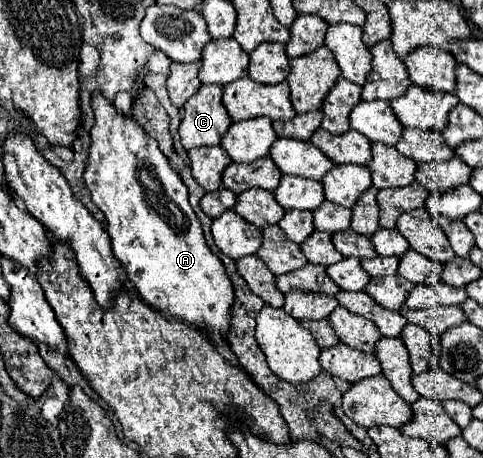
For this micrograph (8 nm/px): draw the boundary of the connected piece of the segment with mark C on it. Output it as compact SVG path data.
M201 85L199 91L183 105L179 135L185 149L221 143L221 137L231 125L231 117L221 103L221 95L221 85Z

